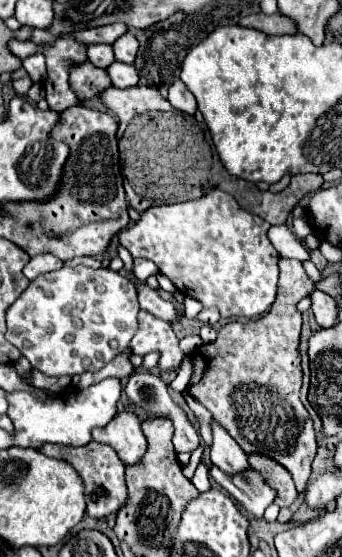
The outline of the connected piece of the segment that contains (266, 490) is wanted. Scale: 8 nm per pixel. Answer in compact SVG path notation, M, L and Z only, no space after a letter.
M211 467L211 477L253 517L261 519L267 505L273 503L275 491L265 485L259 473L247 471L245 475L225 475L219 467Z

